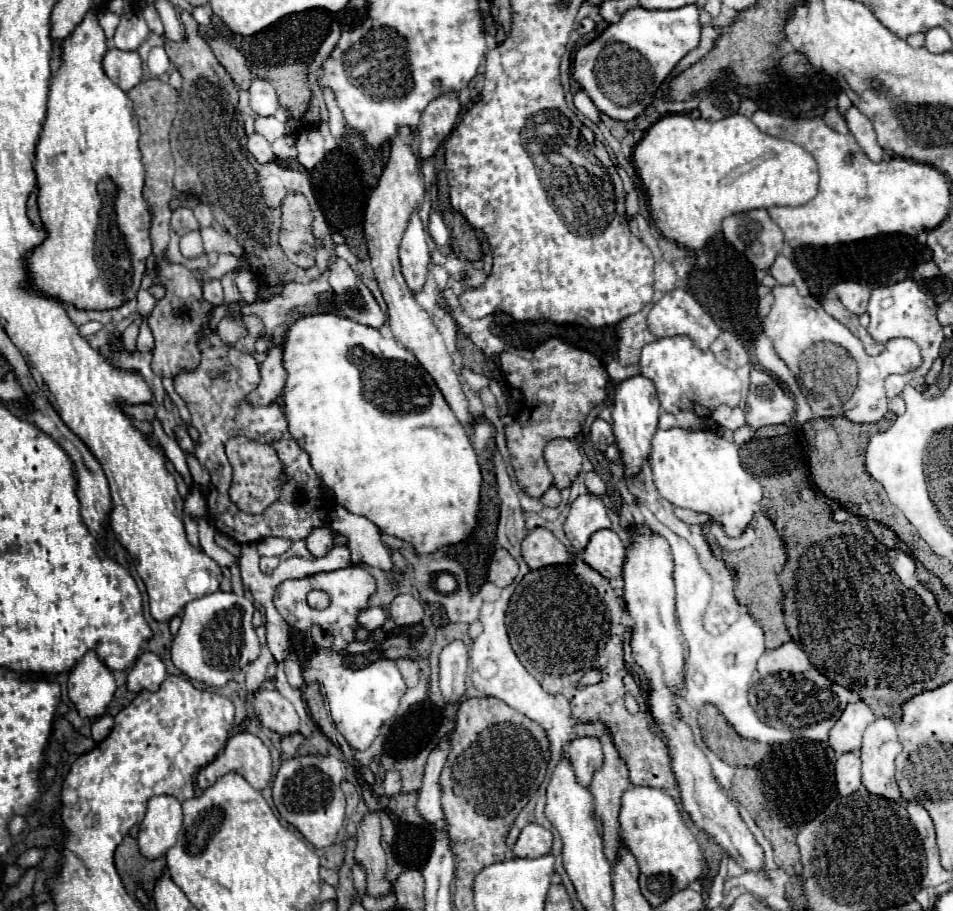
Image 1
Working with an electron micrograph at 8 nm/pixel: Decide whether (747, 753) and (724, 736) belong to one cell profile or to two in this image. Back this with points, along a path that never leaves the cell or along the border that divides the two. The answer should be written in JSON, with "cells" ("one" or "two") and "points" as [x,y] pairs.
{"cells":"one","points":[[735,745]]}

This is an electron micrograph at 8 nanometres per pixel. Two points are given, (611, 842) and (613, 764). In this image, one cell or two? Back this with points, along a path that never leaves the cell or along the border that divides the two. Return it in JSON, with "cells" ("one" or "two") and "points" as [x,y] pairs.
{"cells":"one","points":[[602,803]]}

